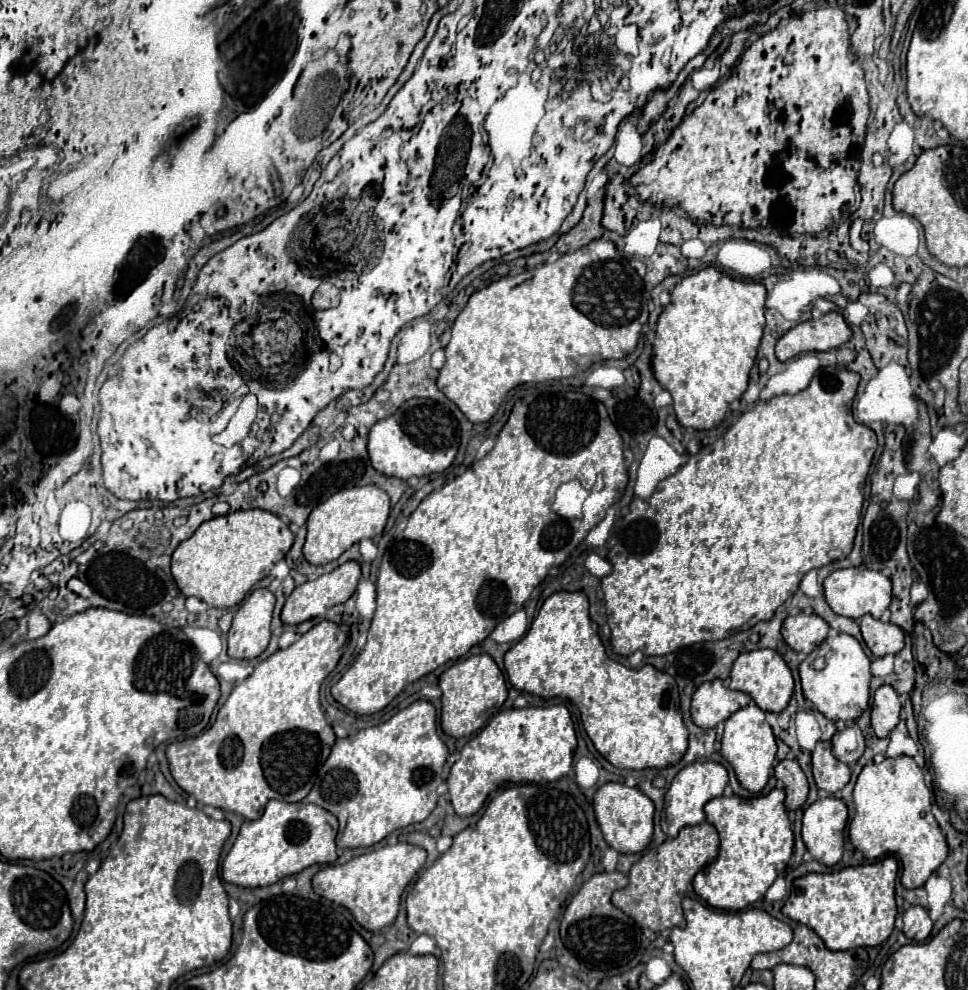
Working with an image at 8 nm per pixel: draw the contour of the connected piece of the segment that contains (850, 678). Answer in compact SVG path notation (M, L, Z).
M845 633L831 635L821 645L817 645L815 651L811 651L807 659L799 665L803 695L827 719L853 721L861 717L861 713L869 707L869 665L871 661L855 637Z

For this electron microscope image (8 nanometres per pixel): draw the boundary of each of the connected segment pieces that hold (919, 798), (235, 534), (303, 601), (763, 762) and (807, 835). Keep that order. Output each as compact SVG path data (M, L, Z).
M897 757L897 759L885 759L879 765L871 763L865 765L857 777L855 789L853 789L853 803L855 803L855 815L849 823L849 839L855 849L859 849L867 859L877 859L883 855L895 855L903 865L903 877L901 883L905 889L917 889L925 885L929 875L945 861L947 857L947 843L945 837L931 813L931 791L923 783L923 773L917 767L917 763L911 757Z
M263 509L235 511L199 525L173 553L171 573L185 597L197 597L209 607L229 609L243 601L249 589L265 579L271 567L293 545L293 533L277 515Z
M347 561L341 567L337 567L335 571L327 573L327 575L321 575L315 581L307 581L307 583L299 585L297 589L293 589L293 593L287 597L287 601L283 605L283 611L281 611L283 625L299 625L299 623L307 621L307 619L313 619L317 615L323 615L333 605L345 603L353 595L355 587L359 583L359 577L361 577L359 563L357 561Z
M755 703L745 705L743 709L735 711L725 721L725 731L721 739L721 755L731 763L739 783L751 791L759 793L769 779L769 769L776 759L777 743L776 737L771 731L771 725L765 721L765 711L761 711Z
M817 799L803 813L803 841L807 851L823 865L835 865L843 855L847 805L843 799Z

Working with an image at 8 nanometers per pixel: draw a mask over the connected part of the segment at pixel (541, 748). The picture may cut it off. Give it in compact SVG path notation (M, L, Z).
M565 705L499 711L463 747L459 761L449 771L447 785L455 813L477 813L489 793L507 783L551 783L563 779L571 769L575 747L575 729Z

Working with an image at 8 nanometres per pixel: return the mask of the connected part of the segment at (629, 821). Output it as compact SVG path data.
M605 783L597 789L593 797L595 819L603 831L603 837L609 847L619 853L639 853L643 851L653 837L653 801L643 795L637 787L627 787L621 783Z

